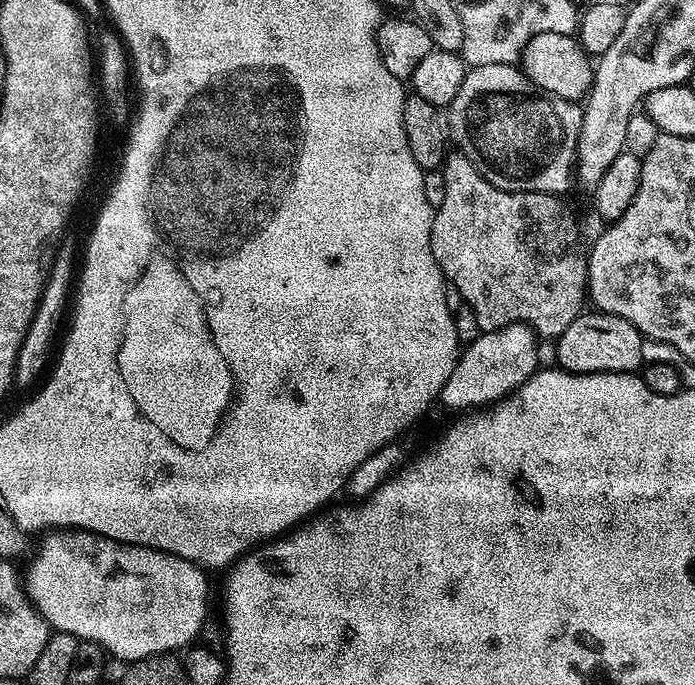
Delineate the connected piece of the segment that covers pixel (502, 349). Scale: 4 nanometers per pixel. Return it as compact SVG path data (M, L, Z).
M510 324L493 332L481 332L480 337L461 351L460 360L454 366L454 374L440 391L439 399L448 408L474 410L479 406L491 406L509 396L538 371L538 337L526 324Z

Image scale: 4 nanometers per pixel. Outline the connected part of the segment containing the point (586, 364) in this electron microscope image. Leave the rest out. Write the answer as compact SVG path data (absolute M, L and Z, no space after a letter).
M599 310L585 311L566 330L562 335L555 337L556 341L556 364L566 372L636 372L646 360L646 340L640 335L628 320L622 319L609 312Z

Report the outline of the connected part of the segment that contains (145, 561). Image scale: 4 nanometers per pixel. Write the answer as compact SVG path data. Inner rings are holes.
M52 530L40 544L36 557L28 564L28 573L25 571L22 576L22 583L28 593L28 599L36 608L40 616L57 632L69 632L74 634L77 640L89 640L99 644L109 657L117 656L123 662L141 660L147 656L163 656L175 653L175 648L184 650L193 643L192 640L200 632L204 619L208 616L208 580L205 569L183 560L177 556L171 556L168 552L160 552L157 548L143 548L137 544L119 544L105 536L99 536L97 532L86 532L83 530Z

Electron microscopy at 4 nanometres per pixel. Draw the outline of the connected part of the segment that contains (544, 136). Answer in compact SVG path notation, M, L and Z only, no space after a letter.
M487 64L465 71L462 86L458 86L458 94L446 109L446 127L455 151L462 153L496 188L564 194L568 183L574 180L576 143L583 117L584 109L579 103L544 92L516 64Z

